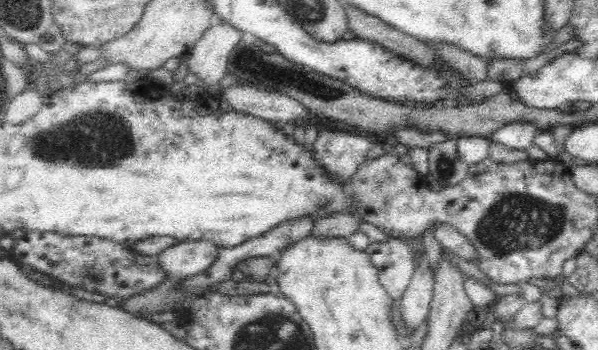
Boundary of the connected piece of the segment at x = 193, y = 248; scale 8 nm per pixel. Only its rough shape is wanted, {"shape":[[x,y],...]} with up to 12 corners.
{"shape":[[179,241],[155,260],[169,279],[206,271],[220,246]]}

